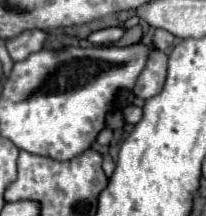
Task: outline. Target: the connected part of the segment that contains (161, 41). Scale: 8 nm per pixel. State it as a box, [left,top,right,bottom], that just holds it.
[153,30,175,52]

